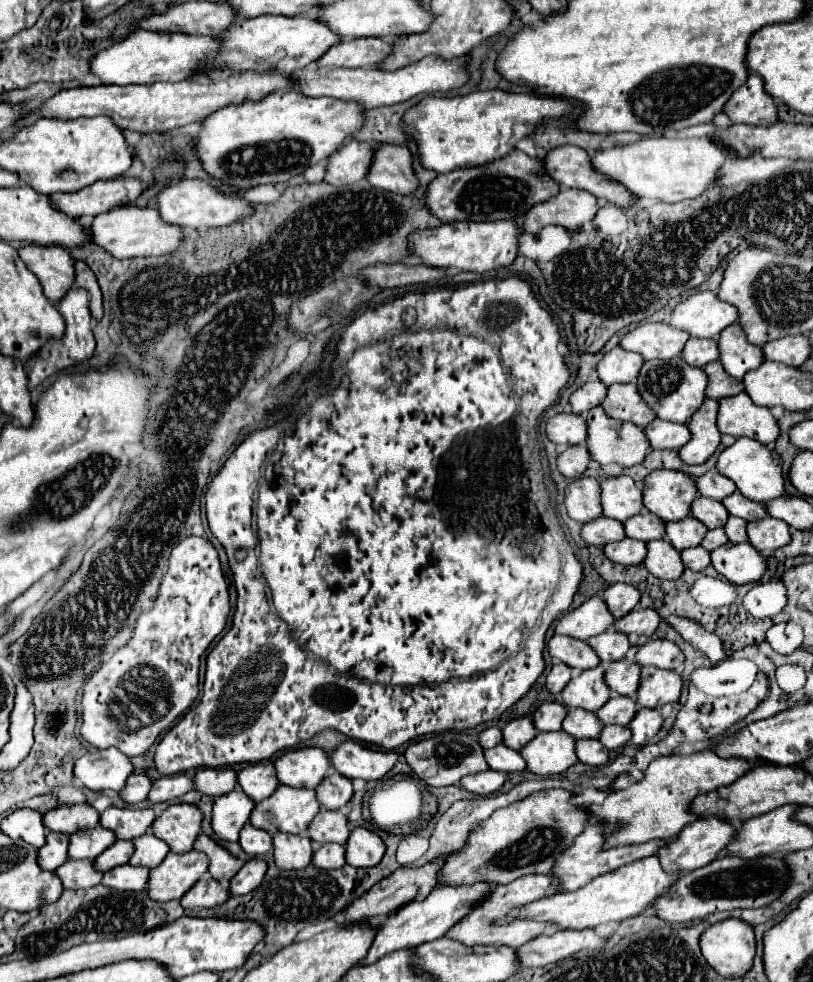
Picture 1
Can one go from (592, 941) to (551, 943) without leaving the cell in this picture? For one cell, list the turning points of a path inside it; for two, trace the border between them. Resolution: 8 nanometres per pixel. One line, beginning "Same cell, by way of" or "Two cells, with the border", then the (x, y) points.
Same cell, by way of (579, 941)

